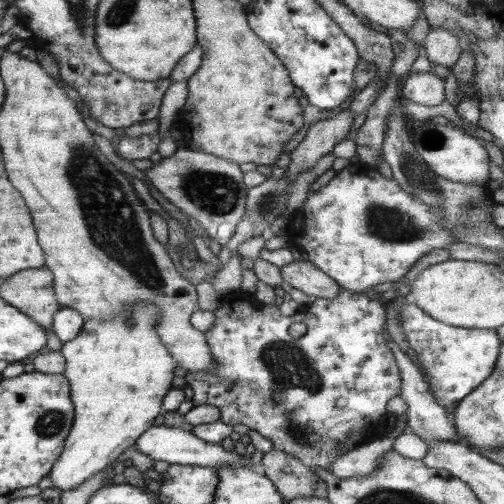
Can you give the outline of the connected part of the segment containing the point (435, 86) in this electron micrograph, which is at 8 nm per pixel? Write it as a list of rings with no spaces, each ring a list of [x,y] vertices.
[[[432,72],[408,74],[401,81],[400,96],[424,107],[442,105],[445,102],[444,80]]]

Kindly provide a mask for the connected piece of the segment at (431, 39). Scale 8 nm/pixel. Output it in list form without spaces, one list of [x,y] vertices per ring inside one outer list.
[[[431,28],[424,40],[424,53],[433,65],[442,64],[450,69],[463,51],[458,37],[445,28]]]

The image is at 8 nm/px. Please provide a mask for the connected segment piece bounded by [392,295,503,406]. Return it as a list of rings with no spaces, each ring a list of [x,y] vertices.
[[[396,296],[392,302],[401,312],[399,323],[421,362],[434,398],[442,405],[460,402],[465,396],[478,388],[492,372],[499,358],[502,338],[497,330],[462,328],[434,320],[435,317],[424,312],[415,304],[408,303],[405,296]]]

